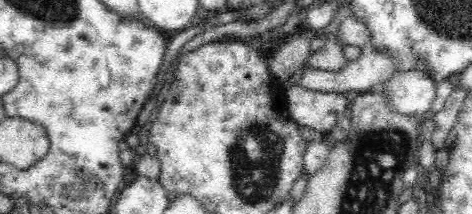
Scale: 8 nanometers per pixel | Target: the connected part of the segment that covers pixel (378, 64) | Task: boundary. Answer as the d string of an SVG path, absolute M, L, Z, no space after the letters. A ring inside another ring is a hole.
M366 44L358 61L349 61L344 71L330 73L321 69L306 69L302 71L297 85L306 91L355 95L375 90L396 72L393 59L385 51L380 53Z

